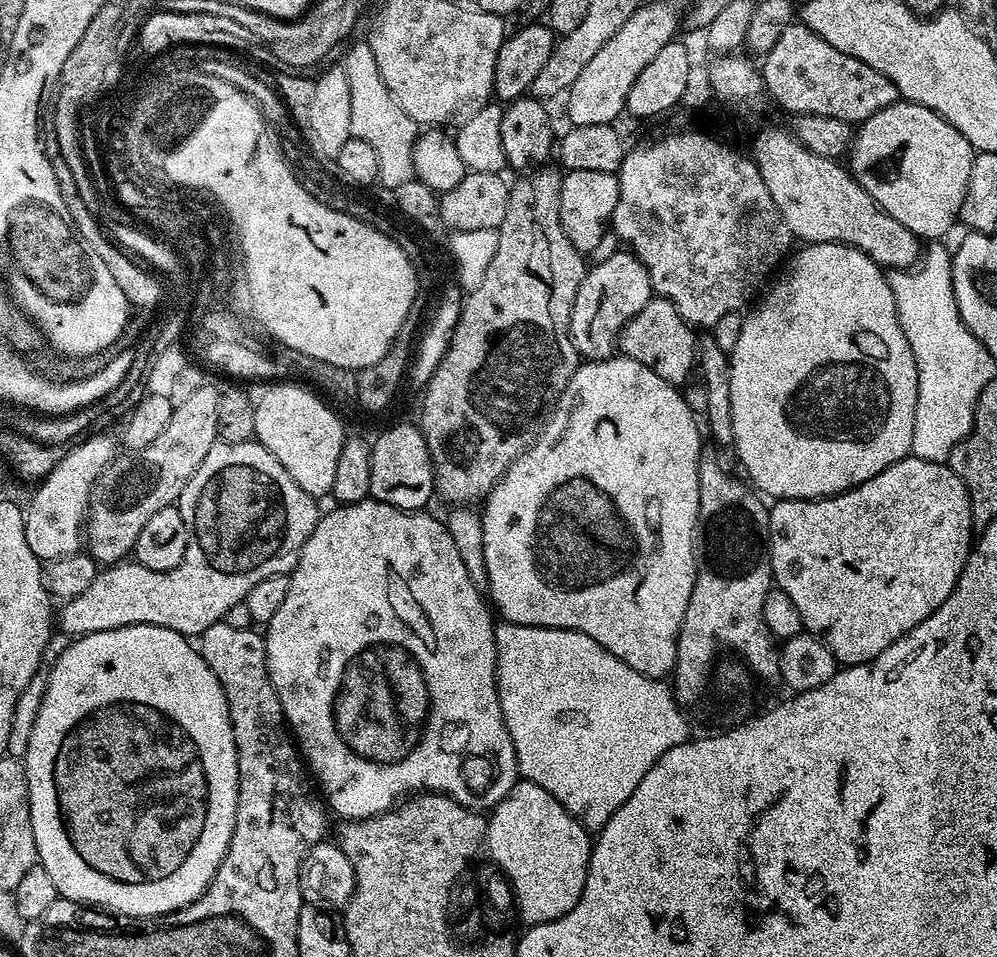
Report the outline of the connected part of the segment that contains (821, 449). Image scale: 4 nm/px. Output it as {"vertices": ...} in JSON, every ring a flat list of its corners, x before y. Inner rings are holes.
{"vertices":[[809,244,801,249,796,257,793,255,787,261,789,264,784,277,765,294,764,301,744,316,734,350,728,357,730,423,734,426,731,447,736,448,736,456,744,467,743,475,750,481,751,487,776,500,818,500,836,496,874,478,874,474,882,474,882,470,894,462,903,460,912,450,914,410,918,402,918,370,910,342,906,342,906,334,902,334,902,326,898,322,894,294,890,294,885,269,866,254,845,244]]}

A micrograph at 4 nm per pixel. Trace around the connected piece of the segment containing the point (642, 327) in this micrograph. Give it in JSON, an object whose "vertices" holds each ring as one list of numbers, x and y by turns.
{"vertices":[[657,296,648,300,638,315,623,325,617,336,617,345,623,355,654,370,660,378,677,386,687,378,696,362,697,341,691,325,685,323,668,299]]}

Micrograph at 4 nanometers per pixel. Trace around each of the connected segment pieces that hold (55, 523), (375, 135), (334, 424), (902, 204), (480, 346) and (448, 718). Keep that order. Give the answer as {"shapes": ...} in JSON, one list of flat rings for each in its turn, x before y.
{"shapes":[[[91,436,84,438,89,440,73,443,69,447,73,448,53,463,47,475,39,481,41,484,37,486,36,493,29,498,28,504,23,505,26,542,41,562,51,562,81,551,88,515,88,495,96,477,104,472,104,467,118,452,118,444,113,437,112,441,108,436]],[[367,42,352,44,342,60,346,70,346,79,350,82,350,130,353,136,362,138,374,149,378,157,377,181,388,190,393,190,400,183,413,179,412,146,418,137,418,125,398,106,390,94,382,74,378,74,378,64,374,62,374,52]],[[276,382,254,400,255,439,306,490,306,494,317,498,327,497,334,486,334,473,338,466,338,454,346,439,346,431,340,420,315,396,296,382]],[[903,98,878,110,855,129,846,153,846,167,852,176,874,198,874,202,890,218,898,218,906,230,913,232,924,242,936,242,957,223,962,198,966,196,966,182,970,182,970,166,974,149,950,122,946,122,934,110,921,104,911,104]],[[548,167,525,171,523,174,517,175,520,177,516,181,514,179,511,181,506,198,506,210,502,214,499,228,495,229,494,232,494,256,490,259,490,264,486,266,481,284,463,297,460,317,452,332,452,337,449,339,448,349,446,349,441,361,438,362,433,376,429,378,422,389,424,401,420,404,418,427,420,433,424,435,424,441,430,452,432,473,436,475,434,492,437,497,441,496,442,499,449,500,448,504,452,506,472,506,487,497,488,493,492,491,492,487,504,476,504,471,508,469,513,460,533,443,532,431,539,424,541,427,542,421,549,415,550,409,560,397,560,392,568,384,572,369,578,364,578,353,572,344,572,336,568,333,568,323,574,306,574,298,578,294,578,286,586,271,586,260,582,253,572,245,570,238,566,238,560,225,560,187,564,181,564,176,555,167,553,167,554,169]],[[371,498,358,500,353,504,340,504,336,506,333,512,325,511,321,515,319,522,314,526,314,530,304,540,304,544,301,546,296,557,296,566,288,576,290,590,286,590,286,598,282,601,282,606,278,606,278,614,274,614,274,618,270,618,270,622,266,625,266,631,263,633,270,682,282,702,285,721,291,725,290,731,295,743,298,745,298,751,306,765,307,771,314,777,315,783,318,785,319,791,326,801,327,807,333,813,336,811,338,815,344,816,340,818,364,819,367,816,376,816,379,812,388,811,389,808,397,803,398,798,411,793,413,790,442,792,444,795,454,798,459,804,467,808,491,810,496,807,498,802,502,802,502,798,506,798,506,794,516,785,518,779,514,742,506,730,506,722,502,718,502,706,498,698,498,690,496,689,496,624,494,623,494,619,492,620,493,613,490,611,482,592,476,589,474,583,471,582,466,572,465,563,462,562,461,555,458,554,457,547,454,546,454,541,448,533,445,521,440,518,439,520,435,520,430,513,431,511,428,510,403,512,401,508,395,508,386,502,378,502]]]}

